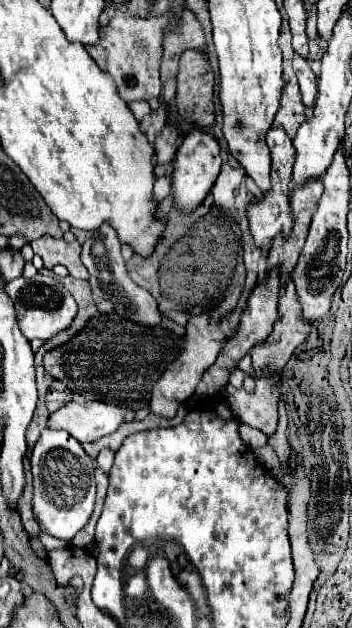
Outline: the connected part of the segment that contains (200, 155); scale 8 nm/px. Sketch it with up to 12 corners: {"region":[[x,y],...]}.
{"region":[[192,129],[174,157],[172,195],[192,211],[218,179],[220,145]]}

